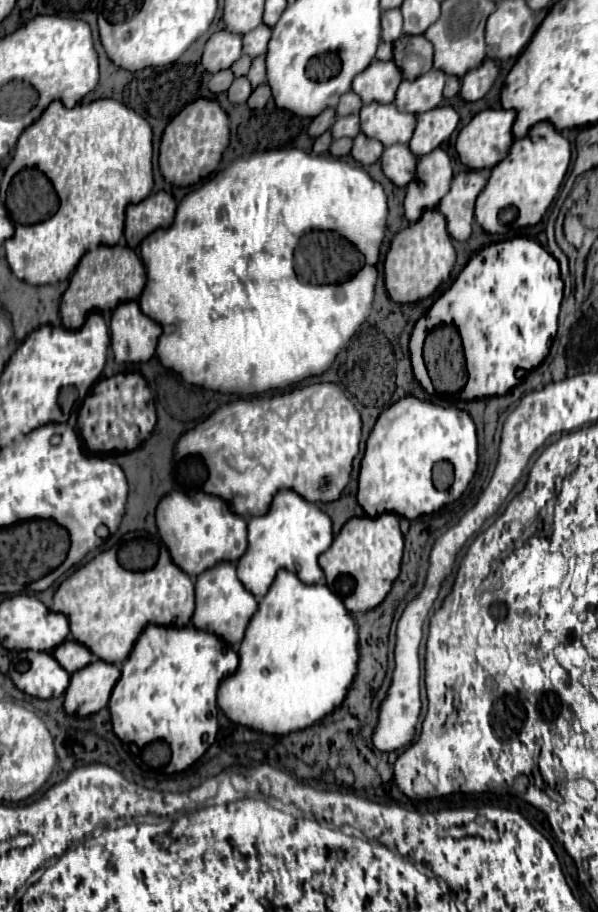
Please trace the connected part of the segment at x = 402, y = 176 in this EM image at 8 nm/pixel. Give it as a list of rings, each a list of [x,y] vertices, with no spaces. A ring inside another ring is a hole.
[[[393,144],[383,150],[383,156],[381,156],[383,174],[395,186],[407,186],[415,178],[415,164],[417,164],[417,158],[409,152],[407,144]]]

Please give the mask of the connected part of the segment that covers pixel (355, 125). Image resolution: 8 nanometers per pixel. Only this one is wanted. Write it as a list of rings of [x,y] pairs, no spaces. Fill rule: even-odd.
[[[343,116],[343,118],[337,118],[337,122],[331,128],[331,136],[335,140],[337,138],[343,138],[343,136],[355,138],[357,134],[359,134],[359,116]]]

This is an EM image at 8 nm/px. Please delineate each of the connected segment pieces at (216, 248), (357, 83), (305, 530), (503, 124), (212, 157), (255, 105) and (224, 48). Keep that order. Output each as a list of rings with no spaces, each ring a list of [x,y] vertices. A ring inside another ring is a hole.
[[[285,148],[285,150],[269,150],[269,152],[257,152],[247,158],[239,158],[231,162],[225,170],[221,170],[215,178],[205,182],[201,188],[189,192],[181,204],[177,206],[175,222],[169,228],[151,232],[141,242],[141,260],[147,270],[147,284],[139,298],[139,306],[161,326],[161,338],[157,346],[157,356],[161,364],[177,374],[189,384],[213,390],[213,392],[225,392],[225,394],[261,394],[267,390],[283,388],[295,382],[301,382],[309,376],[323,374],[335,360],[337,352],[351,340],[351,336],[359,330],[359,326],[367,320],[373,304],[373,290],[375,290],[375,278],[377,278],[377,260],[379,260],[379,246],[385,236],[385,218],[387,218],[387,198],[379,182],[375,182],[363,168],[351,166],[345,160],[335,160],[327,156],[307,154],[297,148]],[[309,230],[333,230],[345,240],[349,240],[363,256],[365,264],[363,268],[347,282],[343,284],[327,284],[327,286],[307,286],[301,284],[293,270],[293,250],[299,242],[299,238]]]
[[[373,60],[365,72],[357,74],[353,80],[353,92],[357,92],[363,104],[379,102],[391,104],[395,100],[397,86],[401,84],[401,72],[393,62]]]
[[[287,488],[279,490],[275,494],[275,498],[273,498],[269,514],[249,520],[249,548],[247,548],[245,556],[241,556],[241,560],[237,562],[237,576],[245,584],[245,588],[249,592],[253,592],[255,598],[263,598],[265,596],[265,592],[269,590],[277,570],[281,570],[281,568],[285,568],[289,572],[297,572],[297,576],[305,584],[317,584],[323,578],[323,570],[321,570],[317,558],[319,558],[321,552],[325,552],[331,546],[331,542],[333,542],[331,518],[327,514],[323,514],[315,504],[309,504],[301,496],[297,496],[297,492],[287,490]]]
[[[483,110],[483,112],[479,112],[467,126],[461,128],[461,132],[457,136],[455,148],[459,152],[461,162],[473,170],[493,168],[499,160],[503,160],[507,156],[507,152],[511,148],[513,122],[515,122],[513,110]]]
[[[199,98],[187,104],[165,128],[161,138],[159,166],[163,178],[175,186],[193,186],[205,180],[221,160],[223,150],[229,144],[229,120],[219,102]]]
[[[261,84],[261,86],[257,86],[257,88],[253,90],[253,94],[249,96],[247,104],[249,104],[249,108],[253,108],[253,110],[263,110],[269,98],[271,98],[271,88],[269,88],[269,84]]]
[[[227,30],[215,32],[203,50],[203,68],[211,74],[231,68],[231,64],[241,56],[241,36]]]

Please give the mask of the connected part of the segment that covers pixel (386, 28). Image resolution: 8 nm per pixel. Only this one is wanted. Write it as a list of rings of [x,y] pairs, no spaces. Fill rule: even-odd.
[[[393,8],[381,14],[381,38],[385,42],[393,42],[403,34],[403,18],[401,10]]]

